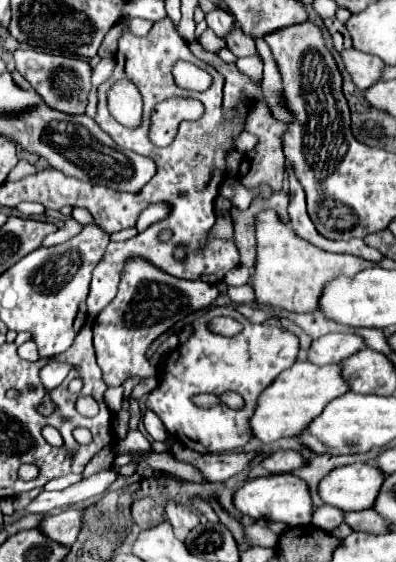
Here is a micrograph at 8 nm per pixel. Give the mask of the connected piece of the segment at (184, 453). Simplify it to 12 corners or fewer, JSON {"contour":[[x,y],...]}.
{"contour":[[169,439],[181,461],[207,481],[227,481],[257,457],[254,452],[201,455]]}

